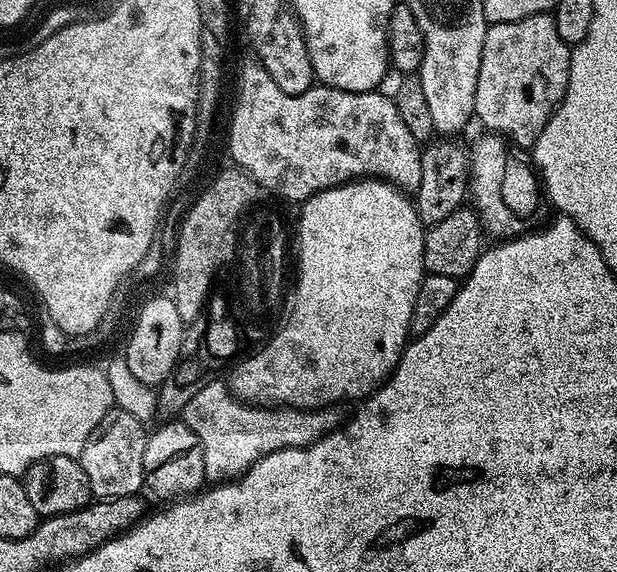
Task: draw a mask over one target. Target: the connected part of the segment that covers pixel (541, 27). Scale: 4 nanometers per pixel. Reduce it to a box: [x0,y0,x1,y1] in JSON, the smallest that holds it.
[474,15,572,150]

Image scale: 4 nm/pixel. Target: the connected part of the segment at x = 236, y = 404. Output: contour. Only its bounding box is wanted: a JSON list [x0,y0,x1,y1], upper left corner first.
[182,380,354,483]

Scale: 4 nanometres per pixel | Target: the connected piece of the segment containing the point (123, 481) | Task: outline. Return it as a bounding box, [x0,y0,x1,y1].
[79,410,150,501]

